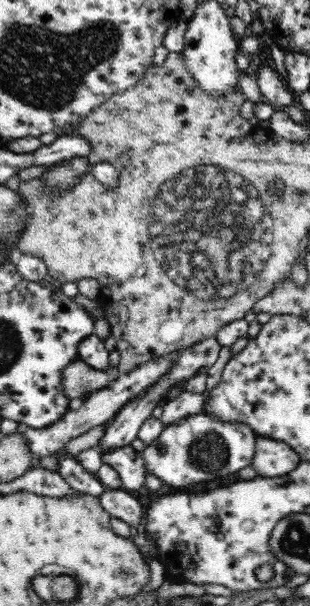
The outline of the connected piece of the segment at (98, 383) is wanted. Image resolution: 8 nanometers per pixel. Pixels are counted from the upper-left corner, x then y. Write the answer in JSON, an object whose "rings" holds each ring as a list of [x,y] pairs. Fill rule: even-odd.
{"rings":[[[79,357],[62,368],[62,391],[69,403],[75,405],[84,401],[90,393],[108,386],[119,375],[117,367],[98,370]]]}

